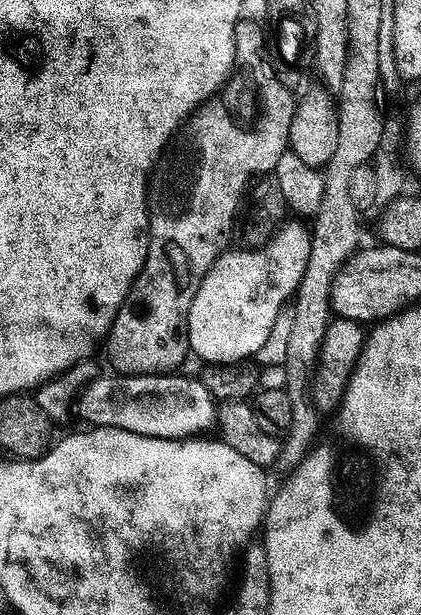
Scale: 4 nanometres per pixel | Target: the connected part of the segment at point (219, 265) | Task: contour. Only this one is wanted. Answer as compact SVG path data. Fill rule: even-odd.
M282 223L281 227L269 237L261 248L242 247L241 252L227 250L207 270L199 290L195 294L195 302L191 302L191 310L187 318L189 331L189 347L192 355L198 356L205 364L230 364L236 360L248 361L256 357L257 351L267 339L275 318L281 307L290 303L296 293L299 282L303 278L303 270L307 270L307 254L311 254L311 232L301 224Z

